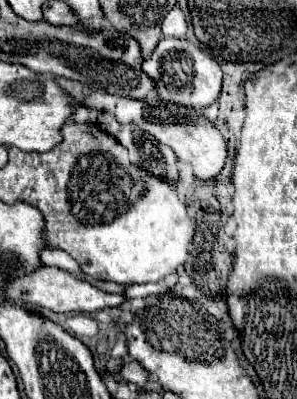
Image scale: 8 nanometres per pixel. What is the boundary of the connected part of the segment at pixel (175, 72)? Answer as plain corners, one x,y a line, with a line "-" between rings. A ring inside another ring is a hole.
162,38
148,60
144,60
142,70
154,78
156,94
170,102
182,102
190,108
204,110
208,104
218,100
222,88
222,70
216,58
204,52
200,46
186,38

